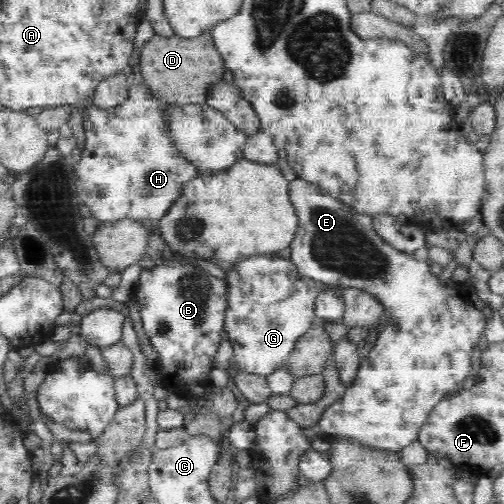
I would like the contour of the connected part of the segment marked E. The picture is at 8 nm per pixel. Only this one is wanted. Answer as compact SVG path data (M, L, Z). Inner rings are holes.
M296 178L293 181L290 181L289 190L289 199L295 208L295 213L298 217L298 226L294 238L292 238L292 242L290 242L288 247L290 247L290 252L292 253L290 260L292 261L292 264L296 265L298 272L325 285L358 288L358 290L370 295L370 297L376 299L376 301L382 305L380 322L374 327L376 332L378 332L374 346L372 346L368 356L360 361L356 372L356 378L345 390L344 396L342 396L338 402L334 402L328 406L323 412L317 428L319 432L326 434L326 438L333 442L343 442L344 445L352 445L352 447L358 447L365 451L374 450L384 451L388 454L398 454L398 452L402 452L406 446L412 444L412 440L417 438L420 429L422 428L422 424L424 424L424 420L426 420L426 417L430 414L432 408L446 398L448 392L454 393L455 391L462 389L464 380L476 371L479 352L474 352L474 350L476 350L480 338L484 336L488 323L498 311L494 311L490 302L486 302L486 300L482 300L482 298L478 296L478 292L472 281L468 284L464 284L453 280L440 280L438 275L432 274L430 271L430 264L426 263L426 261L416 260L416 258L412 258L412 255L393 248L390 243L387 243L380 235L376 234L376 231L373 229L373 217L355 213L350 207L340 202L340 200L322 193L316 186L302 179Z

